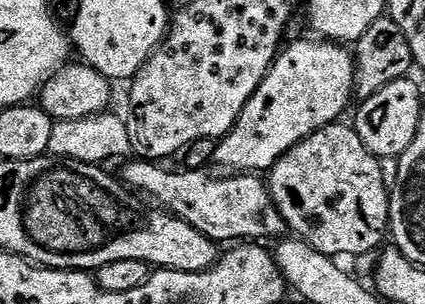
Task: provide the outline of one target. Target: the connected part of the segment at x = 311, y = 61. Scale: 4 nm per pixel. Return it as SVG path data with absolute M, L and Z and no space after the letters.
M327 41L294 42L275 58L266 79L248 100L236 124L217 143L214 158L226 172L269 172L293 146L299 146L310 134L335 125L354 98L354 56L345 45Z

